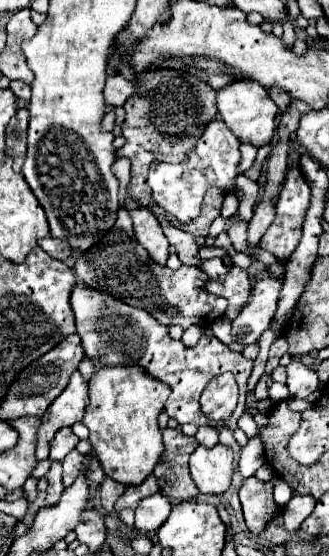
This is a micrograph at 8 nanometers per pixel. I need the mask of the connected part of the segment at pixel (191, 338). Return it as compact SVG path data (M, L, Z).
M191 325L191 327L185 331L185 335L183 335L181 341L183 341L187 347L193 347L193 345L197 345L197 341L201 339L201 335L203 335L203 327Z

